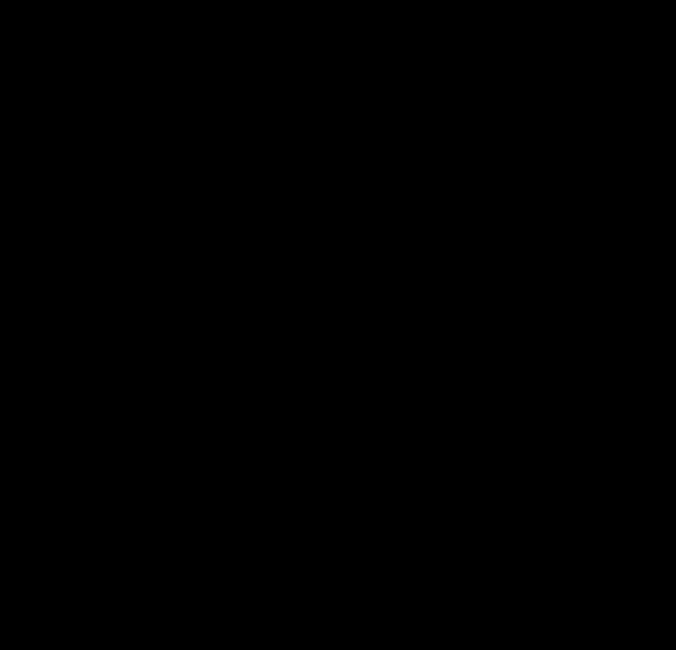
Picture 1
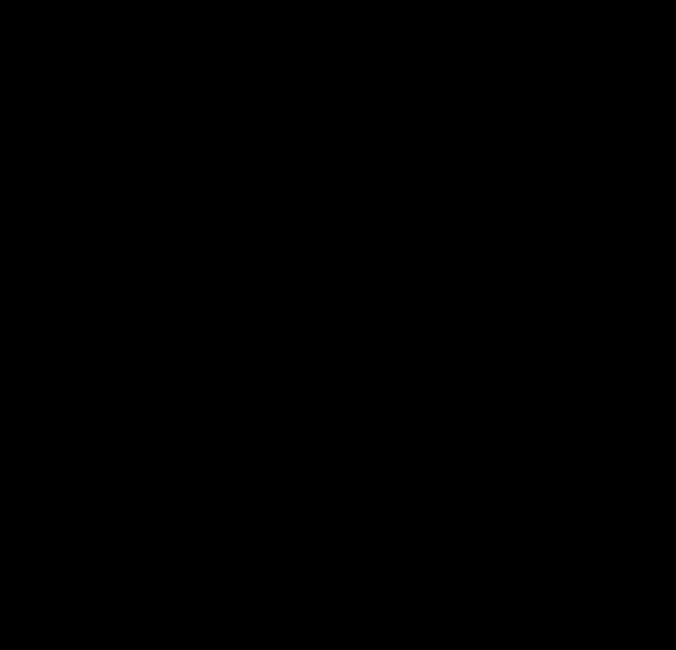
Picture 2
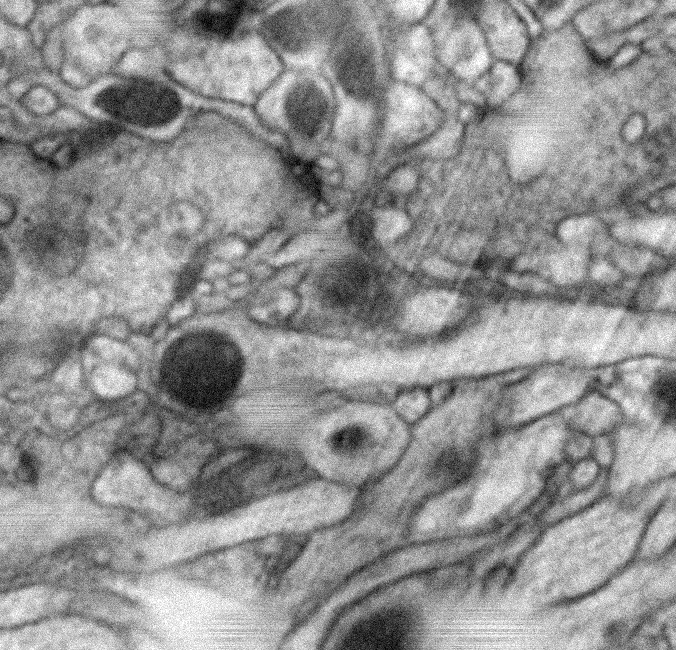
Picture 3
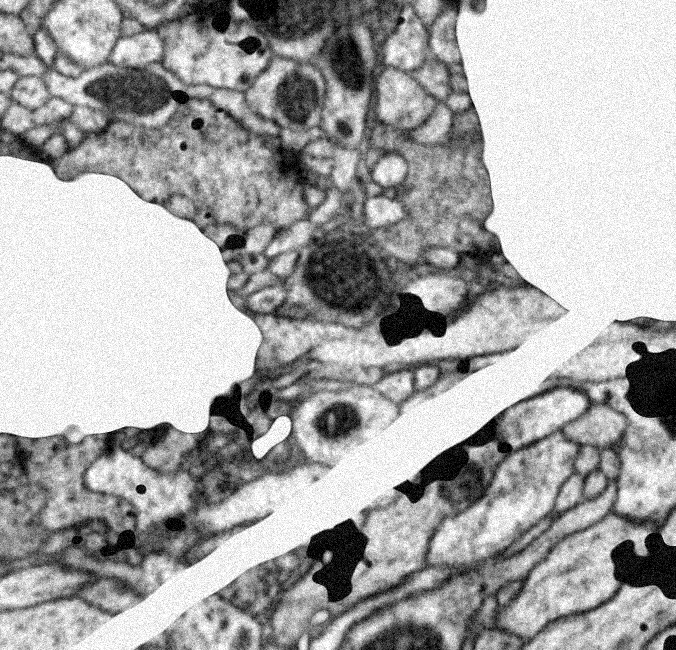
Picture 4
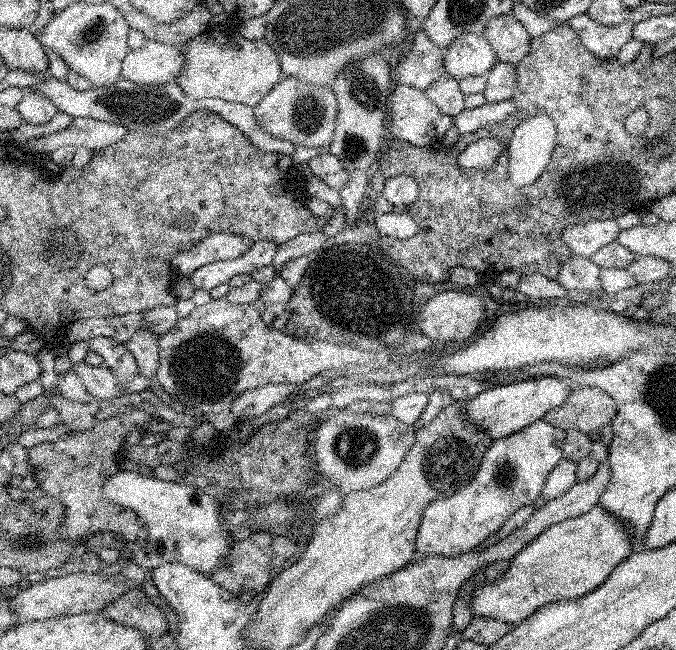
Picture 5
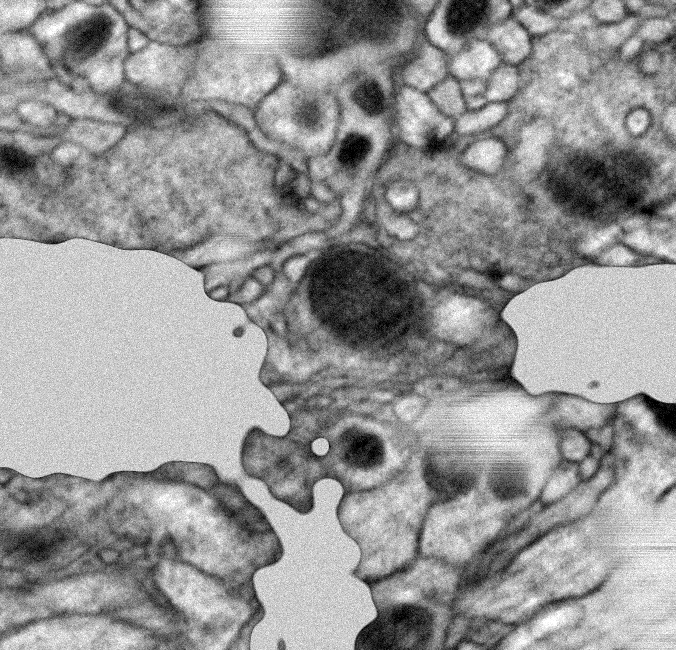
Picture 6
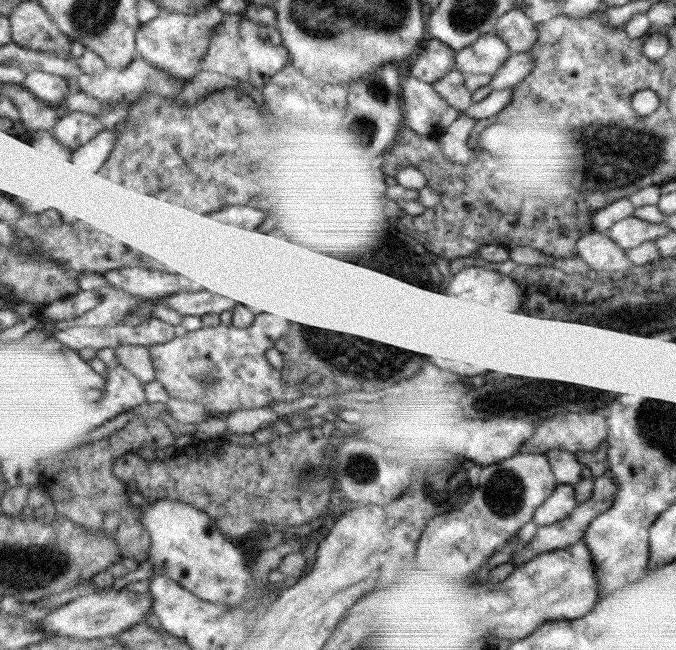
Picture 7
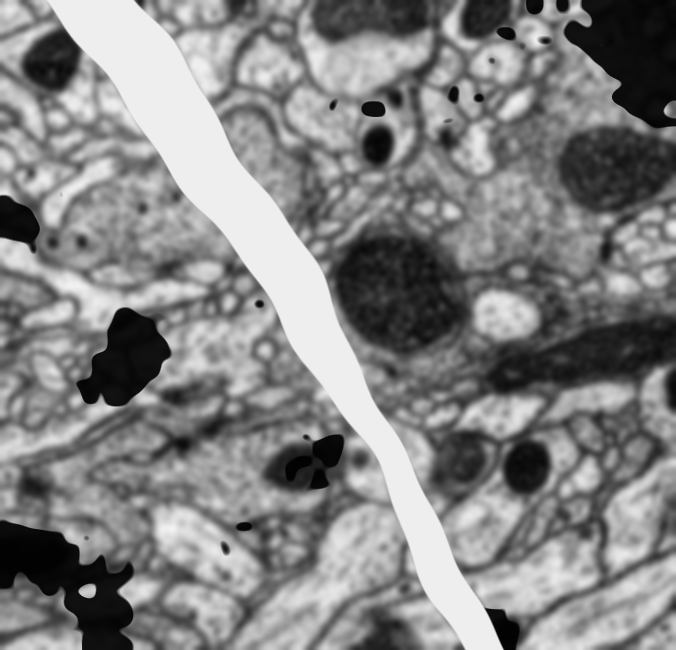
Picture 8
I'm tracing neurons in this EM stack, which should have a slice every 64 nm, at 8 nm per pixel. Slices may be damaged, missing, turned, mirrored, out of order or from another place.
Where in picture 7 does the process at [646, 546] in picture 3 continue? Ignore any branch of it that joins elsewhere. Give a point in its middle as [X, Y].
[675, 532]

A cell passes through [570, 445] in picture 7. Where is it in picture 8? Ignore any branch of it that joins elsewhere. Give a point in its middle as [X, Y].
[597, 398]

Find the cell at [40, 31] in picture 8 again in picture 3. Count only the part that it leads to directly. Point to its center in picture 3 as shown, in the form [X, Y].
[98, 36]

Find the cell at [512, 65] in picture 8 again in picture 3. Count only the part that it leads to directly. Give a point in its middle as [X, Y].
[462, 47]

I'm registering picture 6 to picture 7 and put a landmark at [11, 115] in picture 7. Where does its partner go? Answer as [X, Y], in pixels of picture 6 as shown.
[2, 143]

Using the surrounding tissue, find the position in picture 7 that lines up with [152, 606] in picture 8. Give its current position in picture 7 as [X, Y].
[159, 622]

